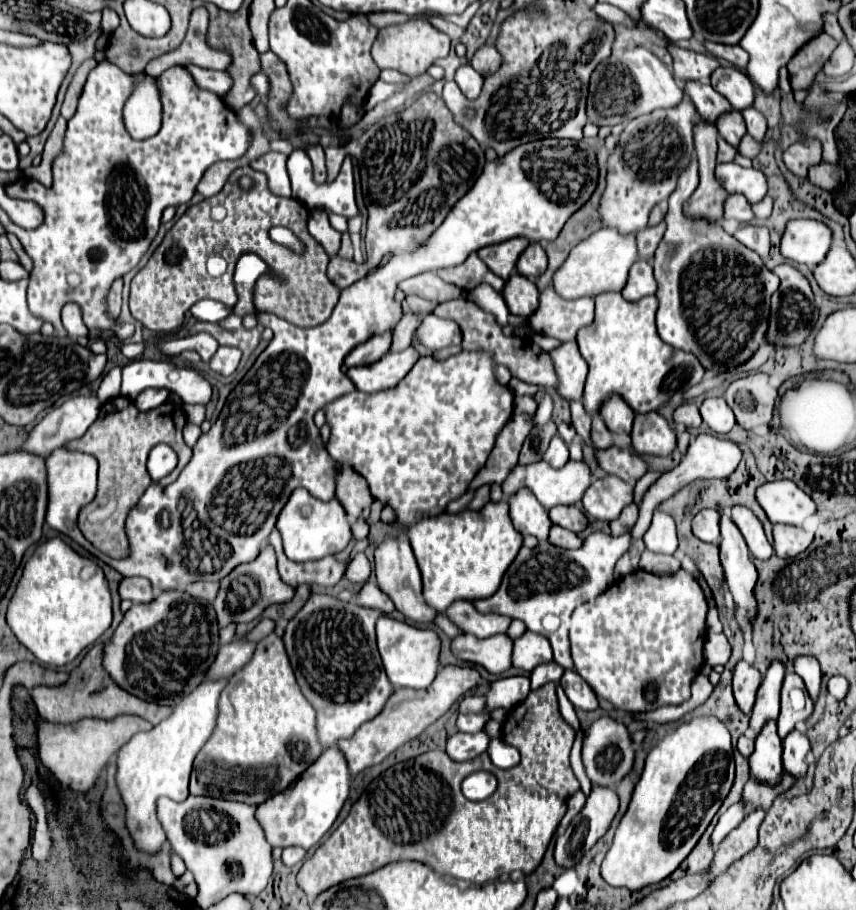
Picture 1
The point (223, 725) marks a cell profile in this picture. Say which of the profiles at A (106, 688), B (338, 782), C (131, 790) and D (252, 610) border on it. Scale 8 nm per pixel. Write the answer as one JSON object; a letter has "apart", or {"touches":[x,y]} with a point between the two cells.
{"A":"apart","B":{"touches":[293,781]},"C":{"touches":[209,737]},"D":"apart"}

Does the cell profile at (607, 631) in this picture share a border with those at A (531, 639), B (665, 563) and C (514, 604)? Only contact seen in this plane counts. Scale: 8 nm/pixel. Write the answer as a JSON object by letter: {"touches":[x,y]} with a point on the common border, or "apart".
{"A":"apart","B":{"touches":[658,575]},"C":{"touches":[572,614]}}

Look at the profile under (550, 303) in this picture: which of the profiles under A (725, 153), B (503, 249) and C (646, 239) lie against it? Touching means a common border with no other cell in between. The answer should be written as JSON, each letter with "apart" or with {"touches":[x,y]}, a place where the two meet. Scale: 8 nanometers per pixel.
{"A":"apart","B":"apart","C":"apart"}

